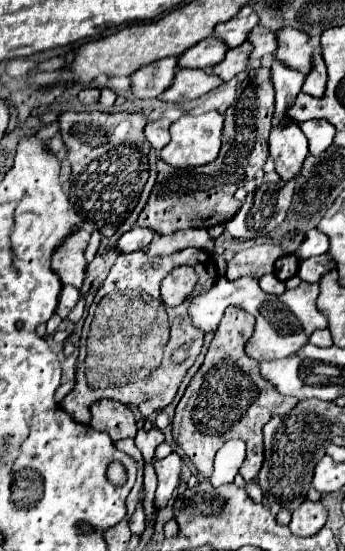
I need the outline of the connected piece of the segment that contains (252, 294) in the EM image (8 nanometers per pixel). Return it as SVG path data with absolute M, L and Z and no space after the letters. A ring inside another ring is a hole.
M249 276L237 280L219 278L211 290L201 292L199 296L193 298L189 306L189 314L199 330L215 332L227 306L239 306L247 310L257 320L255 332L247 342L247 356L263 362L263 360L277 360L277 358L285 358L287 354L293 354L295 350L299 350L299 346L307 342L313 330L327 326L325 316L315 306L317 296L319 296L319 284L301 282L297 288L285 290L281 296L271 296L259 288L259 282L255 278Z

